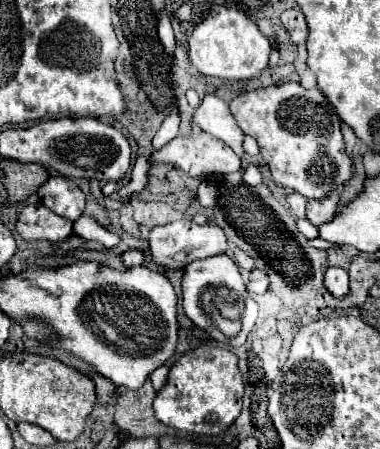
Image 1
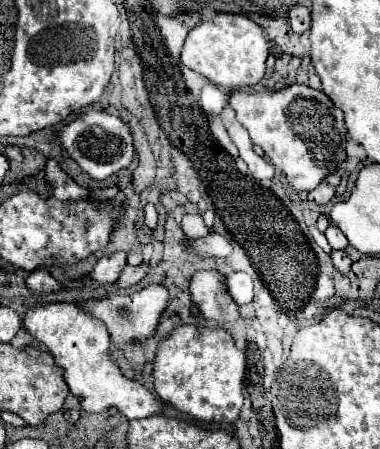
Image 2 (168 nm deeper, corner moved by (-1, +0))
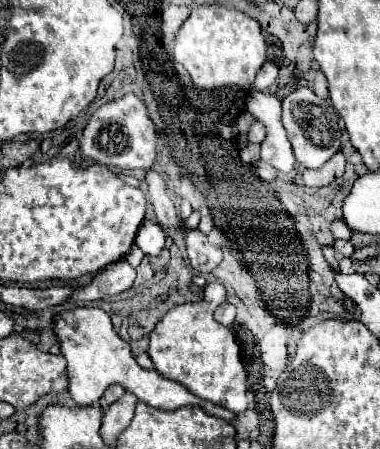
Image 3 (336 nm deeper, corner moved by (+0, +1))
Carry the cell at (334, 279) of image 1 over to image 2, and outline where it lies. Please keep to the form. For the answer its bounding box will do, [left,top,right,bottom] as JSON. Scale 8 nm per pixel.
[331,251,351,273]

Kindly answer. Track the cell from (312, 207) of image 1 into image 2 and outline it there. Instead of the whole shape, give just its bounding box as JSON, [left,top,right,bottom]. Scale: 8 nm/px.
[309,171,341,205]

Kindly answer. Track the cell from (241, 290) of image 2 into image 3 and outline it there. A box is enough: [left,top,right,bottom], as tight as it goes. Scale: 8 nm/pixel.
[148,282,246,414]

